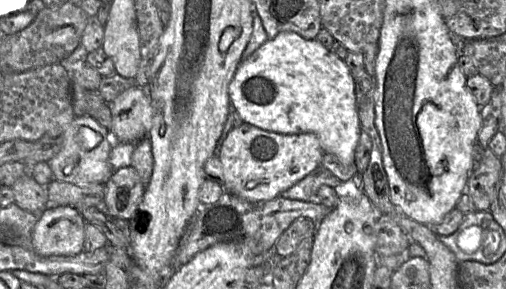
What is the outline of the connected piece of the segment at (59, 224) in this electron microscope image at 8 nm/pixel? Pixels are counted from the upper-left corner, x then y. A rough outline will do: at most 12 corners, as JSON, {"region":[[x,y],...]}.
{"region":[[74,206],[45,208],[33,232],[41,256],[83,251]]}

